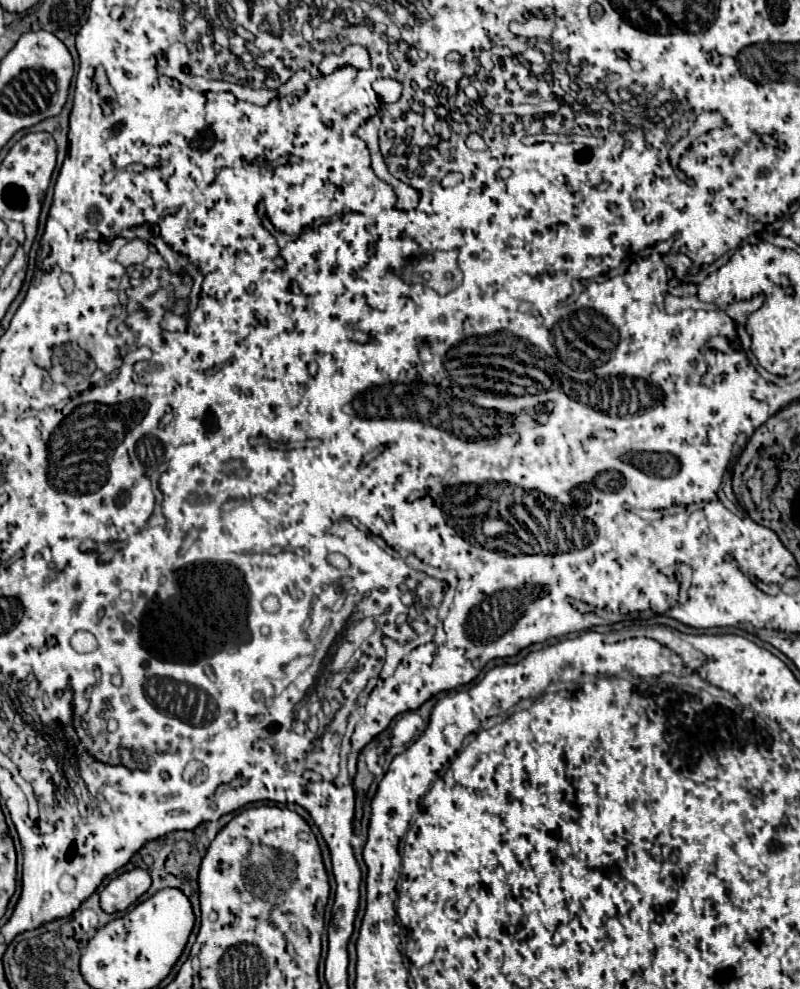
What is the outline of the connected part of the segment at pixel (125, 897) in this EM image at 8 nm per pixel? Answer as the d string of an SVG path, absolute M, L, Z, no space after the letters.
M132 869L112 879L100 893L100 907L106 913L128 909L150 887L150 875L144 869Z

